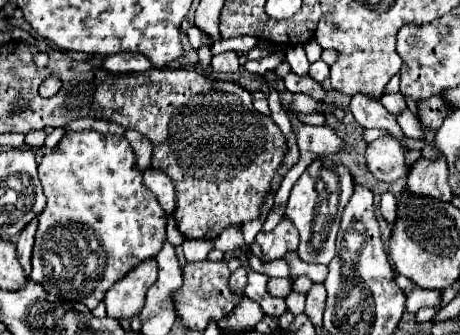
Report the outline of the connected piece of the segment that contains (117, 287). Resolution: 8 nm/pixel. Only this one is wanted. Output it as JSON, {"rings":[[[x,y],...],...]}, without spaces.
{"rings":[[[150,257],[142,263],[138,263],[130,273],[126,273],[124,279],[116,281],[104,297],[108,317],[114,319],[130,319],[140,313],[144,305],[144,295],[158,279],[158,261],[156,257]]]}

